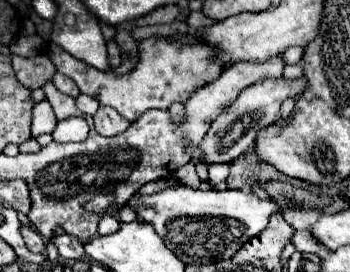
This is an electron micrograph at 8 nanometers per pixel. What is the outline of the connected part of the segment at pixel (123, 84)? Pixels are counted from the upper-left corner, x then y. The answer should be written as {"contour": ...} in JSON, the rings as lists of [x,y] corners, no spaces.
{"contour":[[[147,38],[139,44],[139,62],[137,66],[123,74],[103,74],[97,68],[81,62],[59,46],[49,46],[47,56],[57,66],[57,72],[69,76],[83,94],[95,98],[101,106],[115,108],[123,118],[135,122],[149,108],[169,108],[173,102],[185,102],[199,86],[205,86],[219,78],[223,72],[221,64],[213,60],[215,52],[205,44],[185,46],[163,38]]]}

